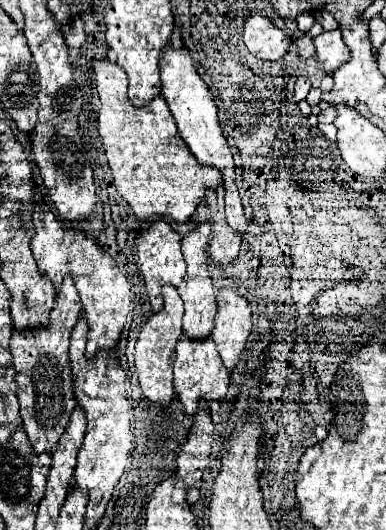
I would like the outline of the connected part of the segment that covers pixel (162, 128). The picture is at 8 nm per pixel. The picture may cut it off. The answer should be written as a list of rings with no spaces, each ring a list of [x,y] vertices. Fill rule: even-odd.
[[[106,59],[96,65],[94,73],[96,73],[96,87],[98,87],[100,103],[102,103],[100,115],[98,115],[98,133],[100,133],[104,149],[106,149],[106,157],[108,157],[108,165],[112,169],[116,191],[130,205],[130,209],[134,211],[138,221],[146,221],[152,217],[168,217],[176,223],[186,223],[192,217],[192,213],[196,211],[196,205],[204,199],[206,189],[220,187],[222,183],[220,171],[216,171],[214,167],[200,167],[196,163],[196,159],[192,159],[192,153],[188,151],[188,147],[184,147],[184,143],[180,143],[180,135],[176,131],[174,117],[160,95],[150,103],[150,107],[138,109],[128,101],[126,75],[124,75],[122,67],[118,67],[116,63],[110,63]]]

